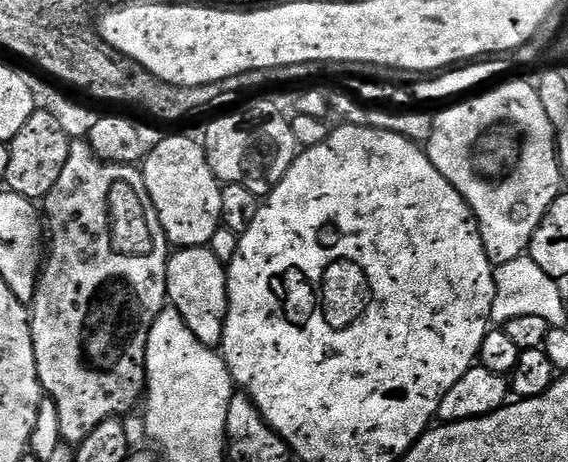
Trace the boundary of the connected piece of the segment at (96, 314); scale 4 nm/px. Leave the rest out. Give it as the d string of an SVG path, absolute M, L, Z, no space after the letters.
M74 138L69 145L67 165L63 165L63 174L51 193L43 200L43 215L47 220L47 231L53 234L53 244L48 244L47 258L41 268L41 277L37 280L35 297L31 304L31 333L35 345L35 365L39 373L42 392L59 409L59 429L64 442L70 445L82 443L89 436L95 425L103 425L103 421L128 416L133 406L142 402L145 395L145 354L147 353L147 337L151 337L151 325L155 325L155 317L163 313L167 306L167 265L171 254L171 244L163 233L163 225L159 225L159 213L153 211L153 202L147 193L147 185L143 181L140 170L127 163L106 163L93 152L93 146L84 138Z

